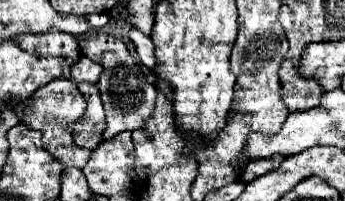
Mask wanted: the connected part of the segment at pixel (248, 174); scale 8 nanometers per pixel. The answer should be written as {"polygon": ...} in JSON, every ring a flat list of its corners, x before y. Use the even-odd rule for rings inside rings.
{"polygon":[[274,155,273,157,274,160,257,159,250,161,247,164,245,173,243,173,243,177,241,177,241,181,243,181,243,183,249,183,251,179,257,179,257,177,261,177,261,175,277,169,284,159,281,159,280,155,276,155,276,157]]}

